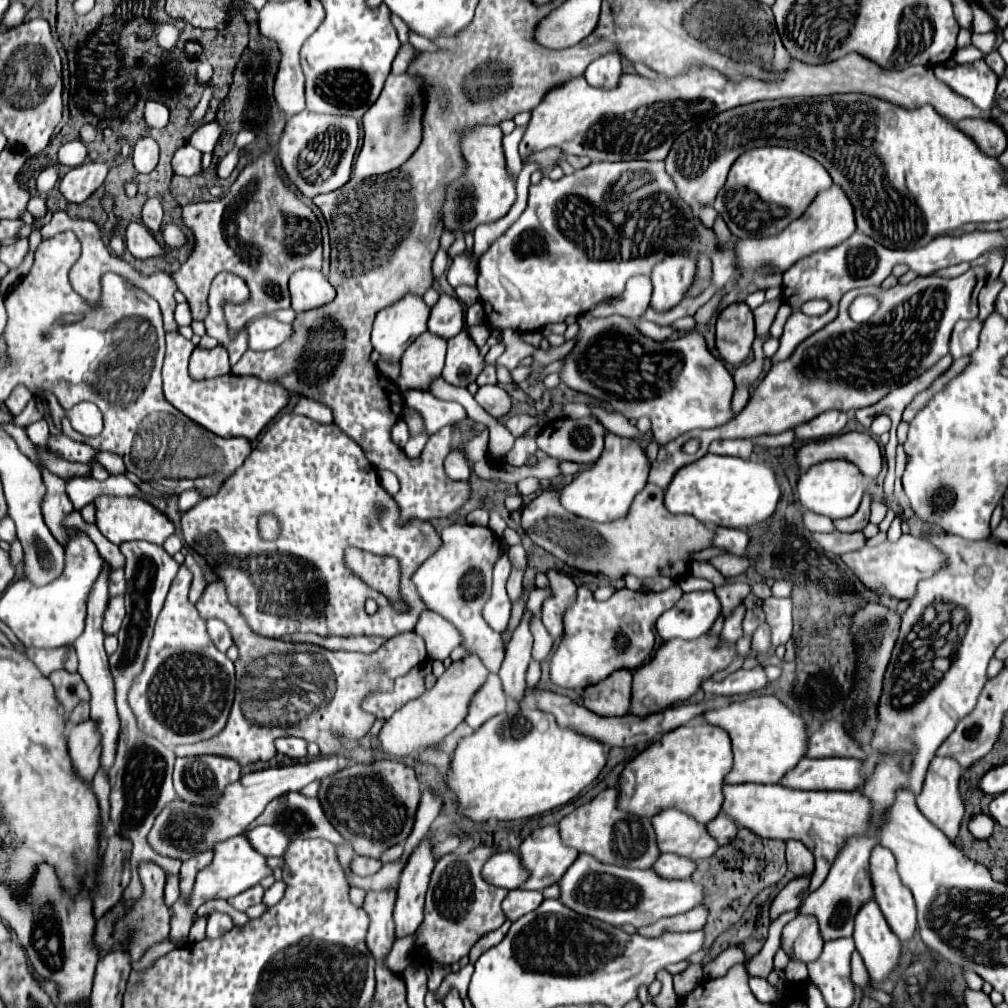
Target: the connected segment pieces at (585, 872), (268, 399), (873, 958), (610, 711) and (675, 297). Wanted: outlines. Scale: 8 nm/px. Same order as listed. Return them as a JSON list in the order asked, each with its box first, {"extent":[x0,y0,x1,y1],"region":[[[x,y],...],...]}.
[{"extent":[559,854,705,930],"region":[[[579,854],[577,860],[571,864],[571,870],[559,882],[561,886],[561,900],[571,910],[603,920],[613,926],[631,924],[637,930],[643,926],[651,926],[661,918],[685,914],[691,908],[699,906],[705,898],[705,888],[691,878],[685,880],[671,880],[659,876],[655,870],[637,870],[625,866],[609,866],[593,858],[591,854]]]},{"extent":[163,332,289,440],"region":[[[167,332],[167,352],[163,364],[163,392],[169,404],[173,404],[187,418],[207,428],[217,436],[243,436],[255,440],[259,432],[287,406],[289,394],[277,382],[263,382],[255,376],[219,376],[213,380],[197,382],[187,374],[193,342],[179,332]]]},{"extent":[853,900,901,982],"region":[[[875,900],[867,902],[867,906],[859,910],[859,916],[855,918],[853,940],[871,980],[881,982],[889,978],[895,968],[899,968],[901,942],[887,926]]]},{"extent":[583,670,633,716],"region":[[[617,670],[603,682],[587,686],[583,704],[599,716],[625,716],[631,712],[633,670]]]},{"extent":[651,256,695,312],"region":[[[667,256],[667,260],[655,266],[655,270],[651,272],[651,280],[651,308],[655,312],[669,312],[687,298],[689,288],[695,280],[695,264],[689,258]]]}]

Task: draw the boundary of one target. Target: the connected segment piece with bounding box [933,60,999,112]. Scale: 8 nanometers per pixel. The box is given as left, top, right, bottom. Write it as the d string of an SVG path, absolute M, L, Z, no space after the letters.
M979 60L975 64L963 64L955 68L935 66L935 76L945 82L955 94L971 100L979 110L987 112L991 110L995 88L997 88L997 74L985 64L985 60Z

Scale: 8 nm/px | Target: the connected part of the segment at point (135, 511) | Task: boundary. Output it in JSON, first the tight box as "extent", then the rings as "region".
{"extent":[95,496,175,546],"region":[[[99,496],[95,498],[95,510],[97,510],[97,528],[109,542],[117,546],[131,540],[147,540],[153,544],[163,544],[171,534],[175,534],[175,524],[147,500],[135,500],[129,496]]]}

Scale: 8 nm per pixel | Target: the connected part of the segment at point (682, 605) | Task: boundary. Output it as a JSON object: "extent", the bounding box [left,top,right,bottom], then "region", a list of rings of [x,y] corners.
{"extent":[657,590,721,640],"region":[[[713,590],[689,592],[657,620],[657,632],[663,640],[693,640],[705,634],[721,612],[721,604]]]}

